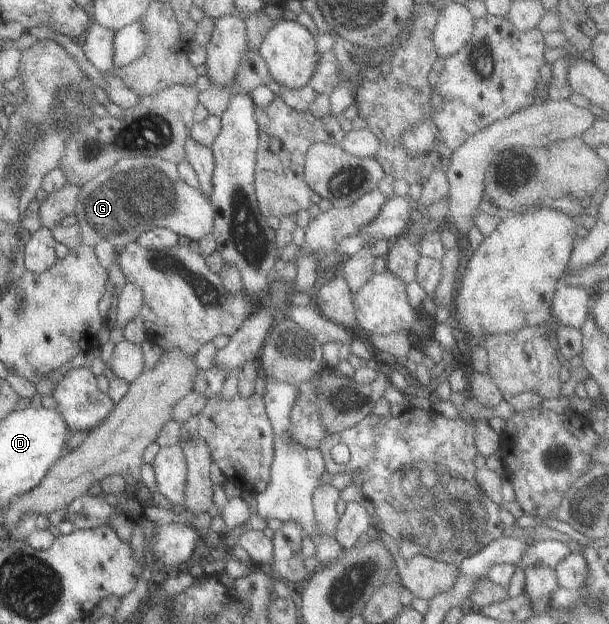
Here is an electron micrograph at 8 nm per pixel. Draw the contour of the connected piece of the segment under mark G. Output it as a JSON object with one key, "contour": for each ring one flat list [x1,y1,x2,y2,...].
{"contour":[[140,155,118,159,112,167,100,171,98,175,91,177,84,185,81,185,73,214,80,227,81,244,88,245,88,247,94,247,97,241,102,240,116,242,120,247,135,241,140,233,144,233,152,227,169,229,176,235,188,238,191,244,194,244,204,235,212,233,212,222,214,221,214,211,210,207,207,197,180,179,174,162]]}

